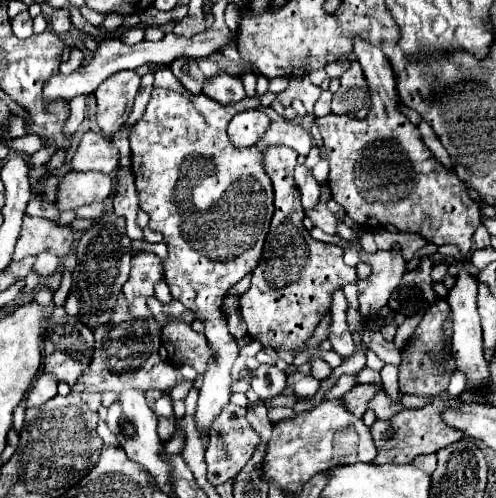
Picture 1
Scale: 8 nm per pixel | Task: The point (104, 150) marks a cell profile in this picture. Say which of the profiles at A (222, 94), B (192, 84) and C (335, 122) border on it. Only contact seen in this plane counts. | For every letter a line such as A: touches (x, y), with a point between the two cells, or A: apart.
A: apart
B: apart
C: apart

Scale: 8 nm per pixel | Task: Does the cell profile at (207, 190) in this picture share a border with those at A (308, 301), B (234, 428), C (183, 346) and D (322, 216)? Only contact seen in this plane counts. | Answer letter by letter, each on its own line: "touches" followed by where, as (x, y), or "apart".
A: touches (273, 194)
B: touches (217, 416)
C: touches (211, 350)
D: apart

